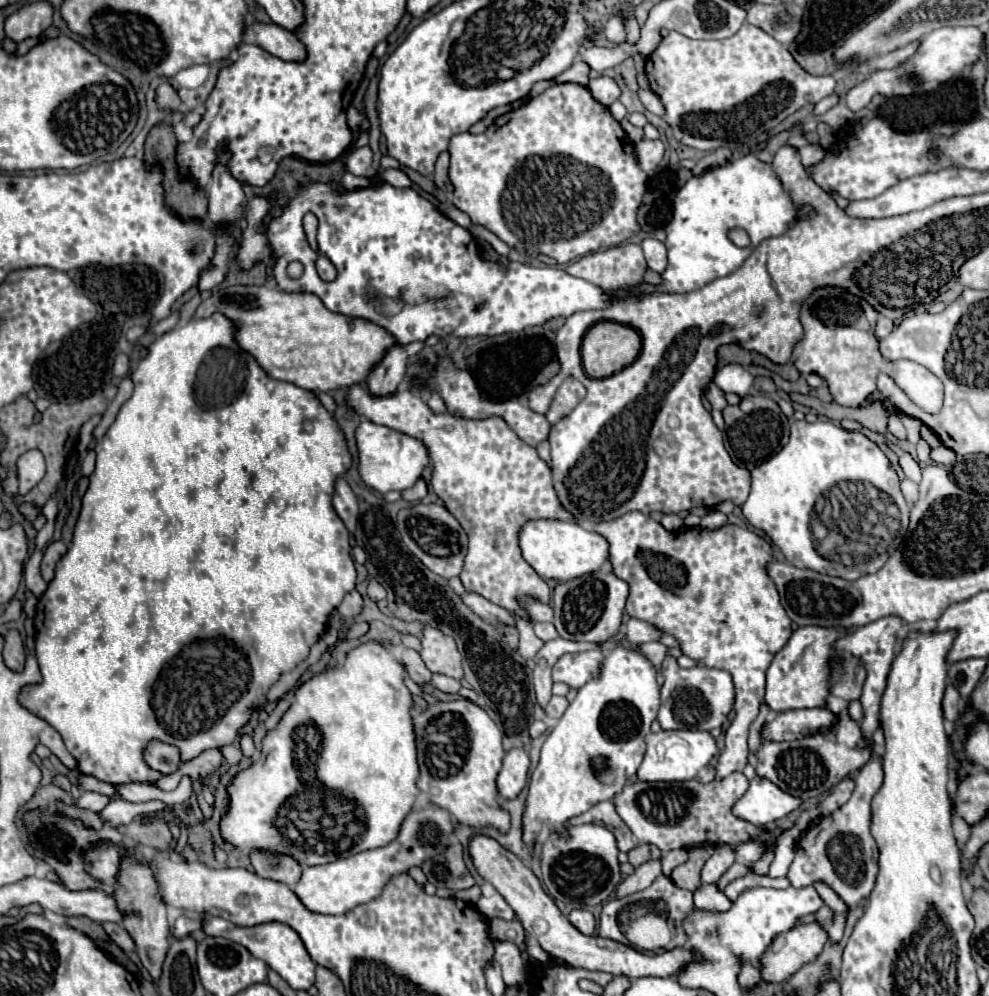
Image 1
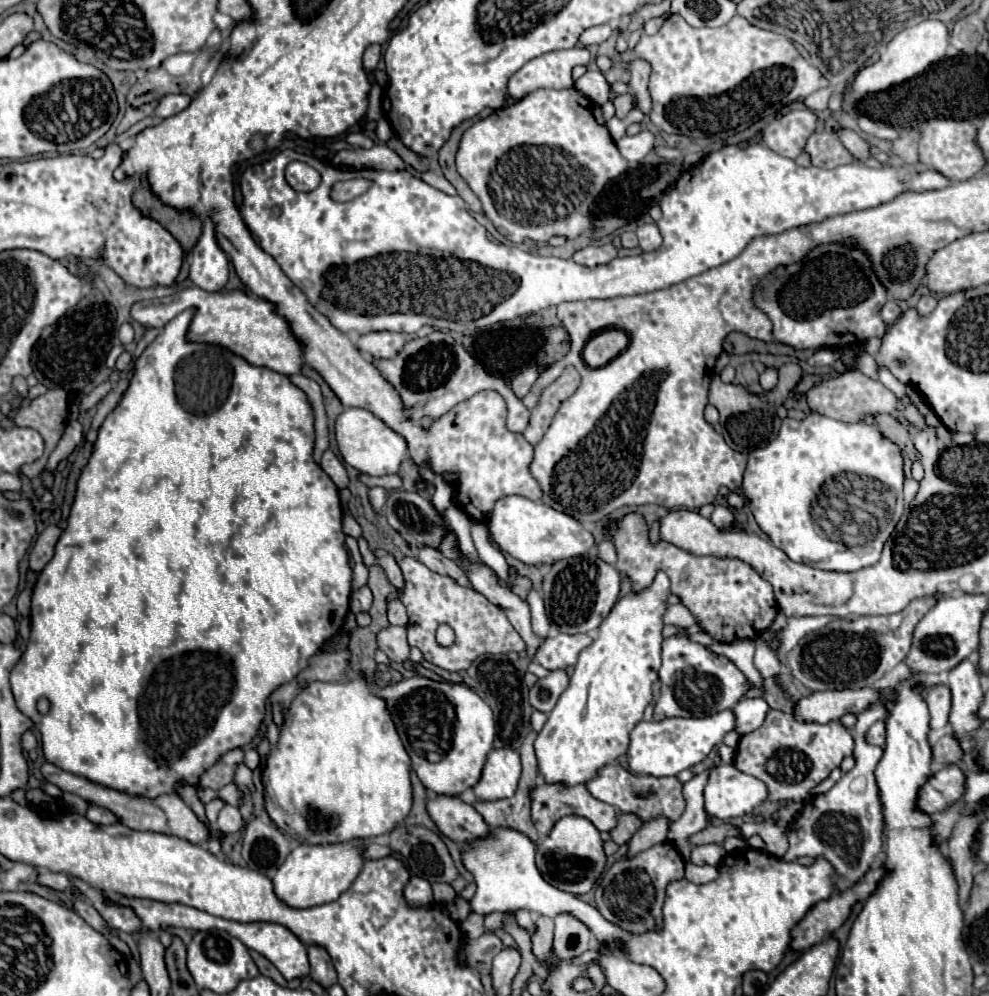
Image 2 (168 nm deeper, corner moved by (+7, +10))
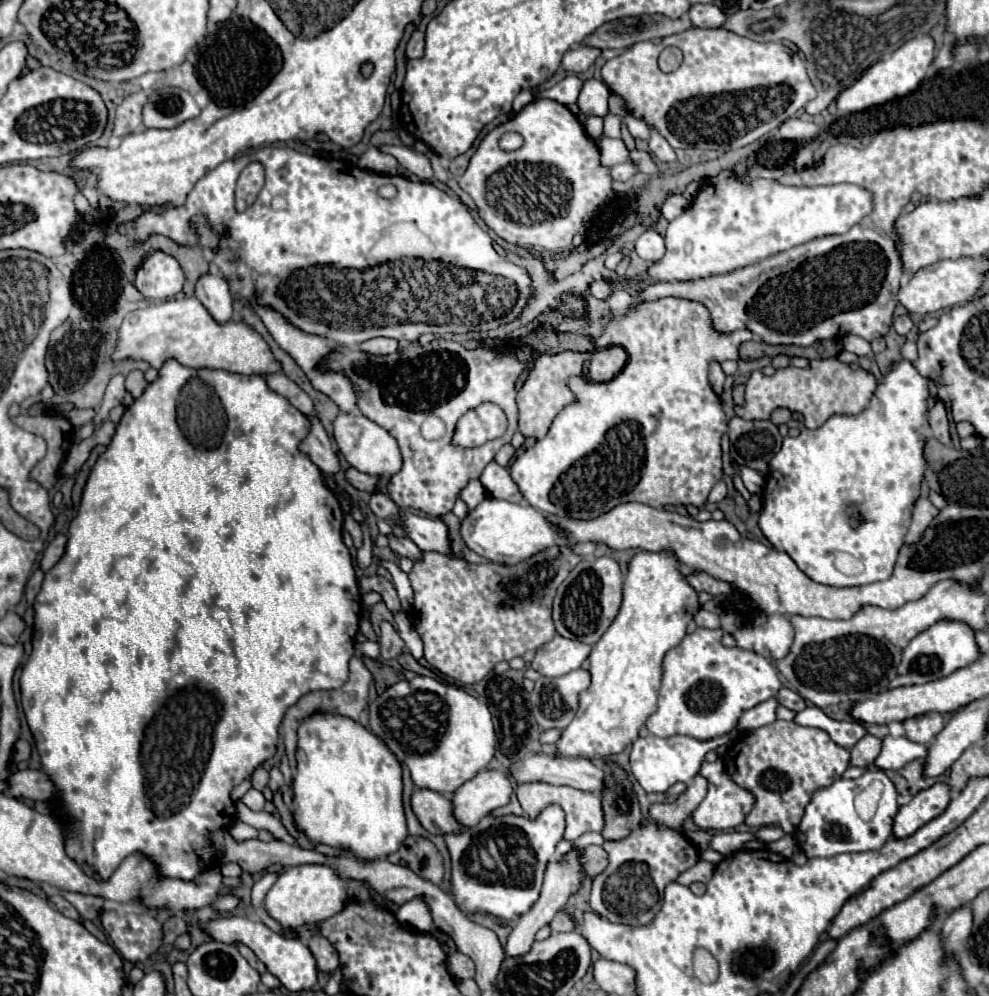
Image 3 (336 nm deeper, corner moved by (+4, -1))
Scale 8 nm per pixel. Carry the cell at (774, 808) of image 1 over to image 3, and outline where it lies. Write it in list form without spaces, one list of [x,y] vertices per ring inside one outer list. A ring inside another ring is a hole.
[[[720,760],[704,762],[702,768],[700,768],[700,774],[708,780],[708,794],[698,804],[698,808],[692,812],[694,824],[702,830],[708,830],[708,828],[710,830],[730,830],[730,828],[736,828],[738,824],[742,824],[746,814],[752,810],[754,796],[728,778],[728,774],[724,772],[724,766],[722,766]]]

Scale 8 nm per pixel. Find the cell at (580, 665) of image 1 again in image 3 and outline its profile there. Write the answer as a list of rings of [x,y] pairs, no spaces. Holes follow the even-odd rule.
[[[554,636],[554,640],[536,648],[536,656],[532,660],[532,668],[542,676],[564,676],[582,666],[582,662],[590,656],[592,646],[582,644],[578,640],[566,640],[564,636]]]

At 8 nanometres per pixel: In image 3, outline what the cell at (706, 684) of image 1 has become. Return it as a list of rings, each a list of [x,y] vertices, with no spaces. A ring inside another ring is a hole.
[[[696,628],[680,646],[664,656],[656,712],[650,714],[644,724],[650,734],[684,734],[696,740],[726,736],[734,730],[744,710],[750,710],[778,694],[782,678],[772,662],[752,650],[724,646],[722,634],[722,628]]]

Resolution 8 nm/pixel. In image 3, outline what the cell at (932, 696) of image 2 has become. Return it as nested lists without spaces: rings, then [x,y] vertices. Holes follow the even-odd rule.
[[[928,712],[924,716],[914,716],[902,722],[906,728],[906,738],[918,744],[930,744],[934,736],[944,728],[944,718],[938,712]]]

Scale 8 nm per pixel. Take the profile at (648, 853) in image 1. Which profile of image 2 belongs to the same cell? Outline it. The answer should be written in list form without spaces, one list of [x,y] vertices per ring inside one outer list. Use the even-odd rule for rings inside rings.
[[[621,815],[617,827],[611,831],[611,837],[617,845],[625,845],[631,841],[631,837],[635,835],[635,829],[639,829],[639,825],[643,825],[643,821],[635,815]]]

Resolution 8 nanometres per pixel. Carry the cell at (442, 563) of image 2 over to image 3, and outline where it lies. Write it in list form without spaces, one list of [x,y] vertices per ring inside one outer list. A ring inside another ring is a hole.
[[[388,534],[388,540],[390,540],[390,548],[396,550],[396,554],[400,556],[406,556],[406,558],[412,558],[412,560],[418,560],[422,558],[422,552],[420,548],[406,536],[394,536],[394,534]]]

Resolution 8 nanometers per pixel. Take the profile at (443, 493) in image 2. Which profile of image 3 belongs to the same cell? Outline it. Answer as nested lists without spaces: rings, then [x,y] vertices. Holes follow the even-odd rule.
[[[400,510],[400,520],[402,528],[408,532],[408,536],[416,542],[420,550],[450,554],[448,528],[440,518],[418,516],[410,510]]]

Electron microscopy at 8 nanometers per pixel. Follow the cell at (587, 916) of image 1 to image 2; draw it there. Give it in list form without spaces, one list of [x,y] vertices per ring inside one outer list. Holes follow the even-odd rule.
[[[559,913],[555,917],[555,953],[563,961],[571,961],[573,957],[581,955],[589,949],[591,929],[583,925],[577,917],[571,917],[571,913]]]

